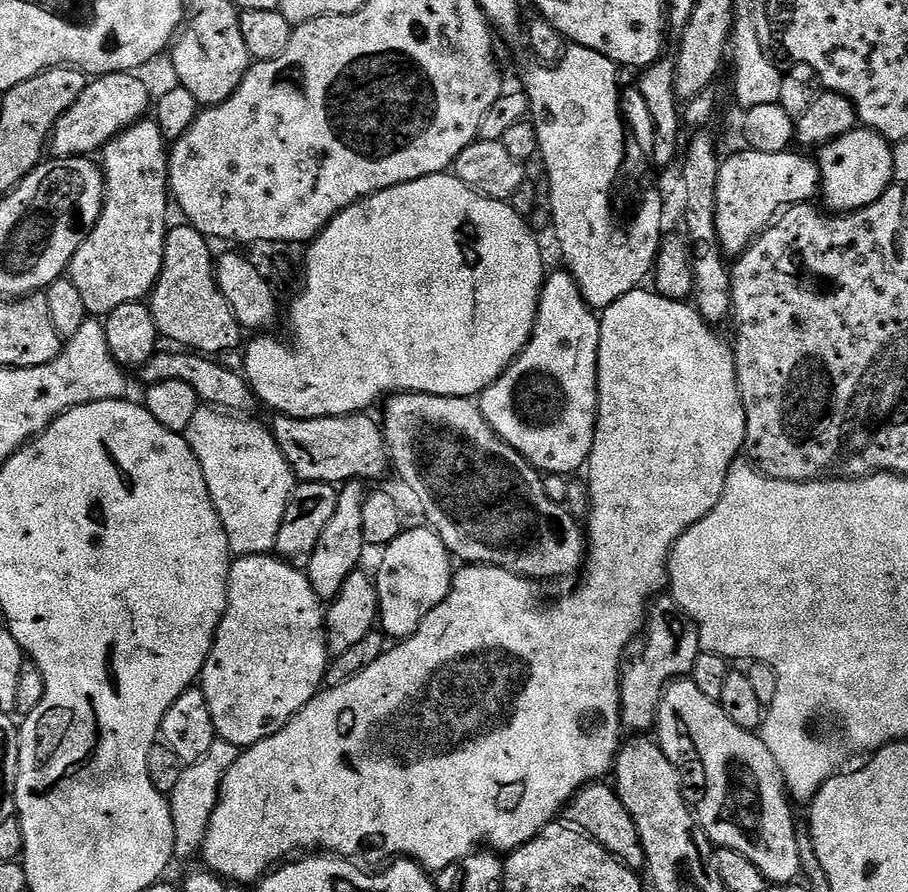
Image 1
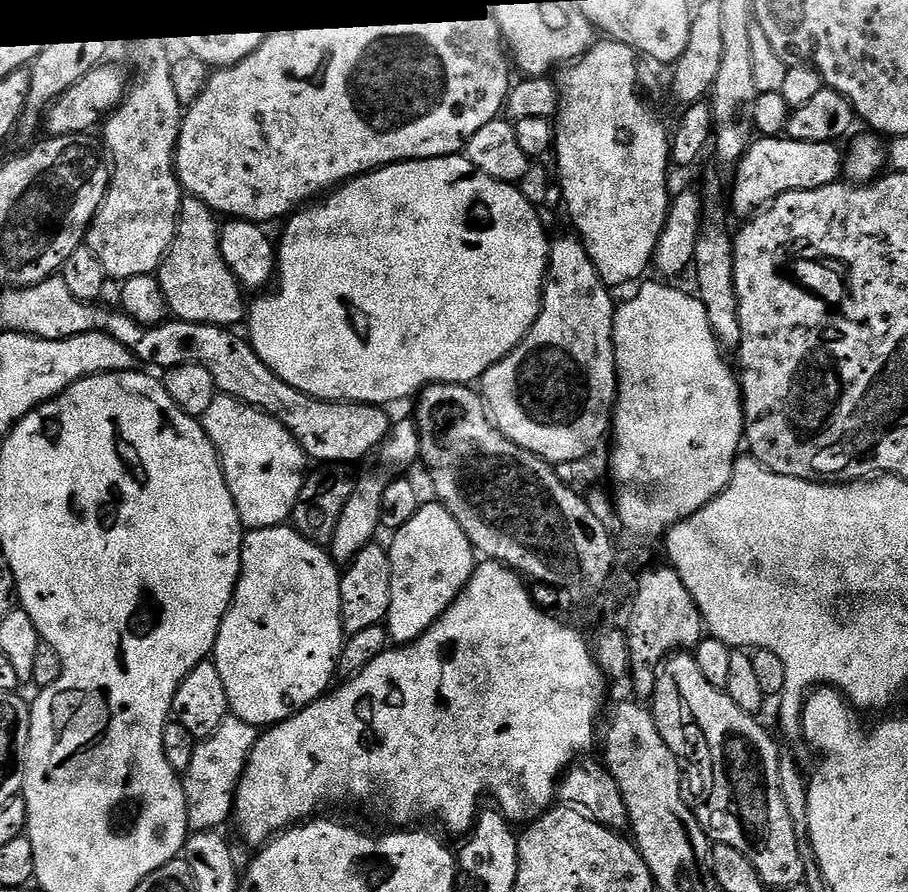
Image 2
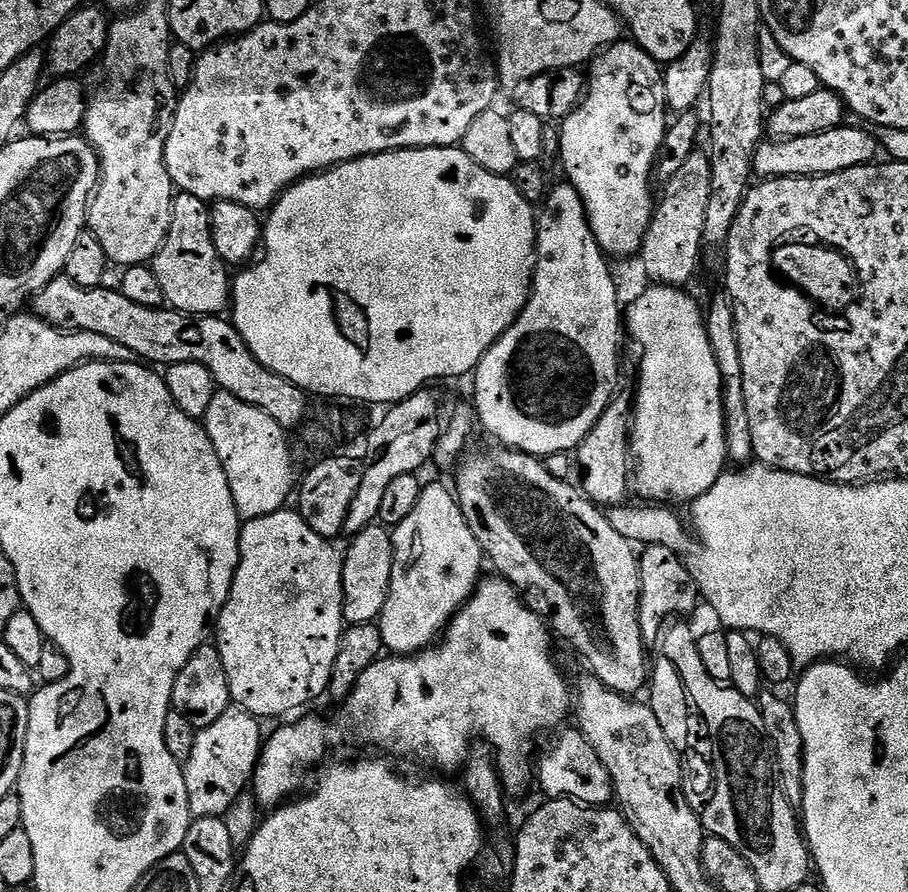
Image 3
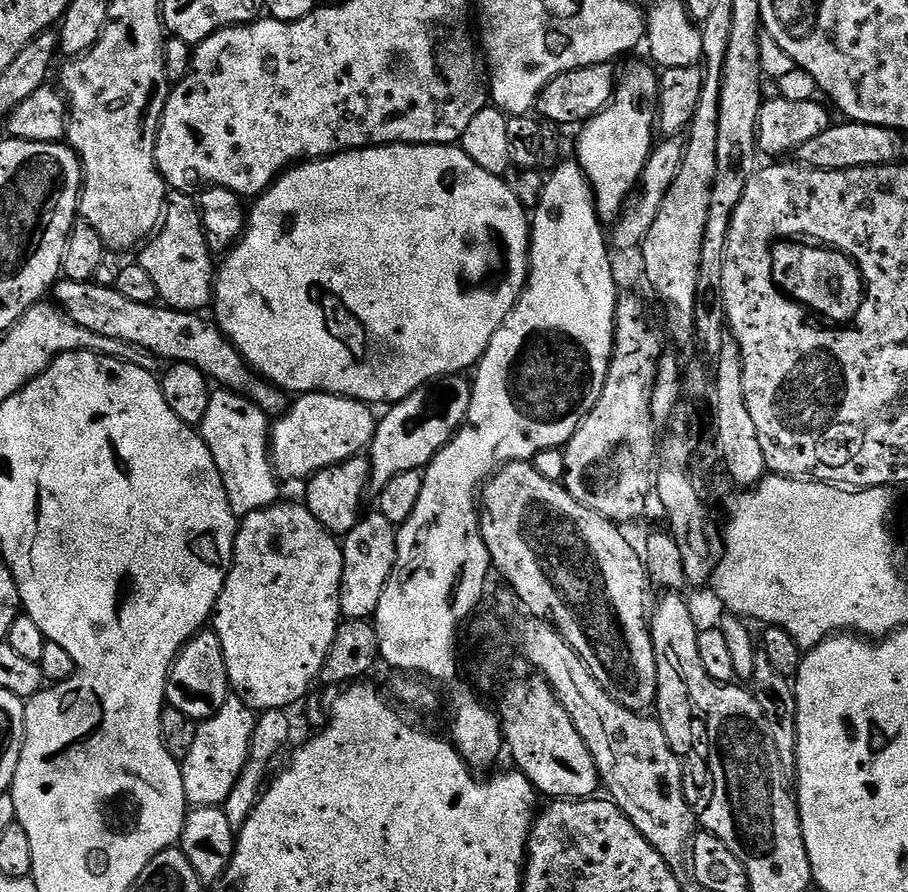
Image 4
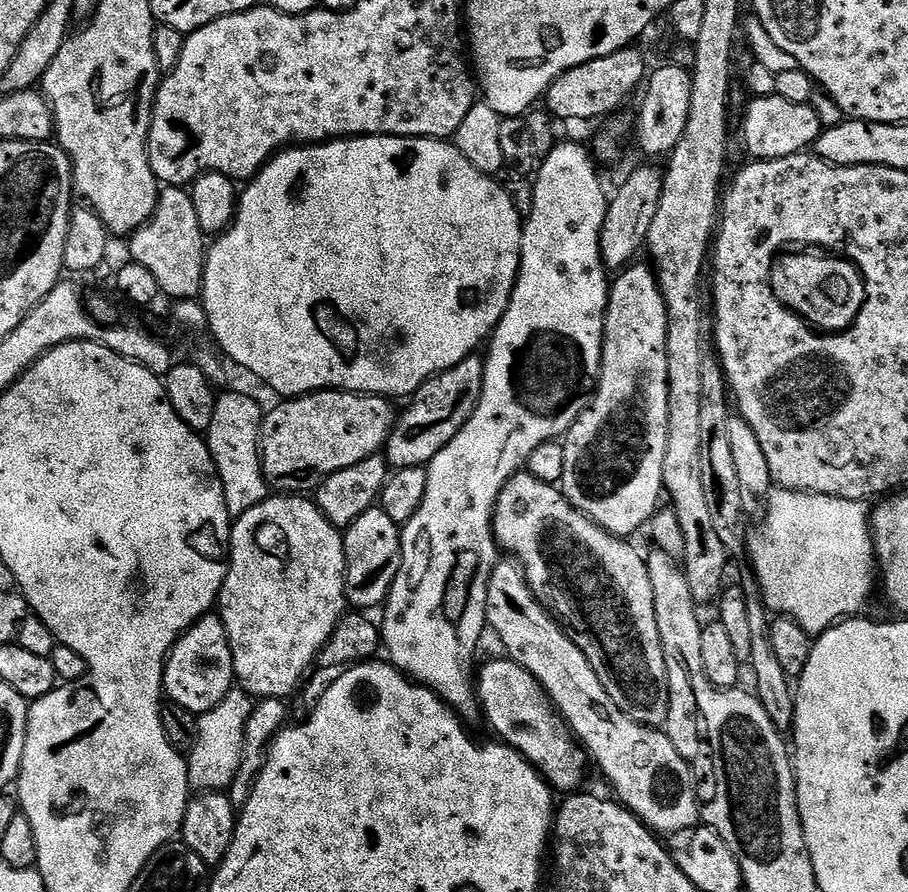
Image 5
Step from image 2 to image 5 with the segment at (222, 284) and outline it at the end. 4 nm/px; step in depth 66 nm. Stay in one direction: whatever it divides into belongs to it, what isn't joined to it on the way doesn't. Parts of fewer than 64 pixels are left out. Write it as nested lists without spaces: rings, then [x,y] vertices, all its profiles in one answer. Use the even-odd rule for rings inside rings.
[[[180,186],[161,187],[160,197],[151,218],[137,232],[127,237],[130,260],[144,266],[158,282],[161,293],[172,302],[196,300],[204,287],[204,257],[206,237],[198,226],[191,191]]]

